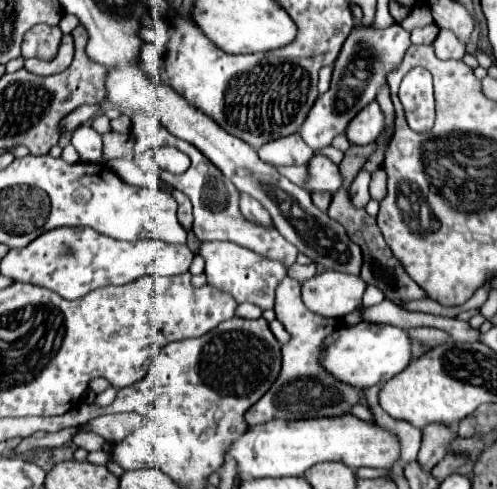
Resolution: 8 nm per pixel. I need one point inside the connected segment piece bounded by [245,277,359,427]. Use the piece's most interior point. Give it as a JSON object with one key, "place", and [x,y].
{"place":[303,388]}

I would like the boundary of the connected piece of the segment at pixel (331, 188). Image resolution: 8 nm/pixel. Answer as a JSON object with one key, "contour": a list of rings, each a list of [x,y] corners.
{"contour":[[[315,155],[309,159],[307,163],[307,179],[303,189],[307,189],[309,193],[319,193],[319,191],[327,191],[327,193],[335,193],[339,187],[343,185],[339,167],[323,157],[323,155]]]}

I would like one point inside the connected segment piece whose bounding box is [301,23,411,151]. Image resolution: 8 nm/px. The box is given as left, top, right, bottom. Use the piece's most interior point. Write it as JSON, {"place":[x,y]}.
{"place":[368,55]}

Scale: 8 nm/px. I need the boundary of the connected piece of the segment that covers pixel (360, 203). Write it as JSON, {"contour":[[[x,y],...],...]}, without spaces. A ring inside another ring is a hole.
{"contour":[[[359,171],[359,175],[353,179],[351,187],[349,187],[349,197],[353,201],[355,207],[365,207],[369,203],[369,173],[367,171]]]}

